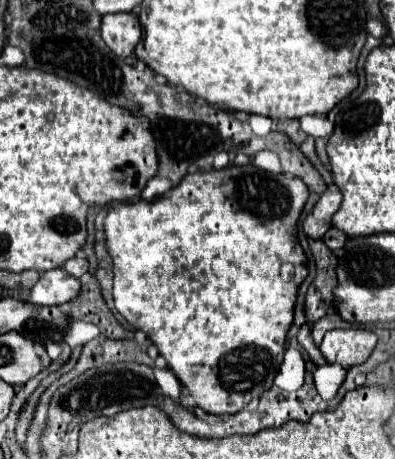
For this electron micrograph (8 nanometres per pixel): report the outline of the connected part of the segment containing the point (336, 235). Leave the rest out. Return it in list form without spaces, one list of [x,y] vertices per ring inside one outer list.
[[[330,228],[328,232],[326,232],[326,236],[324,236],[324,244],[326,246],[330,246],[332,250],[338,250],[338,248],[342,248],[344,244],[346,244],[346,234],[342,234],[340,230],[336,230],[336,228]]]

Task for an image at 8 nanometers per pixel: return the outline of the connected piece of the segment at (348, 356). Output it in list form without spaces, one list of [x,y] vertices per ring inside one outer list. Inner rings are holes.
[[[350,328],[350,330],[328,330],[320,350],[330,364],[352,368],[368,360],[376,346],[378,336],[372,330]]]

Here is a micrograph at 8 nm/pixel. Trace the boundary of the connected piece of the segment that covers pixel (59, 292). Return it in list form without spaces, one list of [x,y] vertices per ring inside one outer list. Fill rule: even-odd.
[[[64,268],[48,270],[40,276],[30,292],[28,302],[38,306],[58,306],[74,300],[80,294],[80,280],[70,276]]]

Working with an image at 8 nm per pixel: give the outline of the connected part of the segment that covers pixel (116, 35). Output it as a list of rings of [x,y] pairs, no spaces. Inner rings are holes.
[[[106,14],[102,38],[118,56],[128,56],[142,38],[142,26],[134,14]]]

